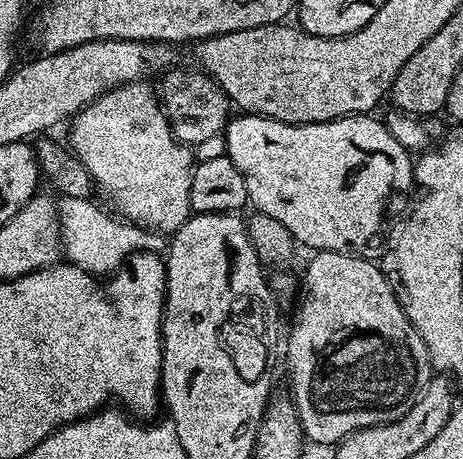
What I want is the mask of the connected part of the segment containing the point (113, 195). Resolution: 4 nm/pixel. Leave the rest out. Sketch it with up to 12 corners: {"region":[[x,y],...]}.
{"region":[[135,80],[71,117],[111,211],[171,234],[193,215],[193,149]]}

